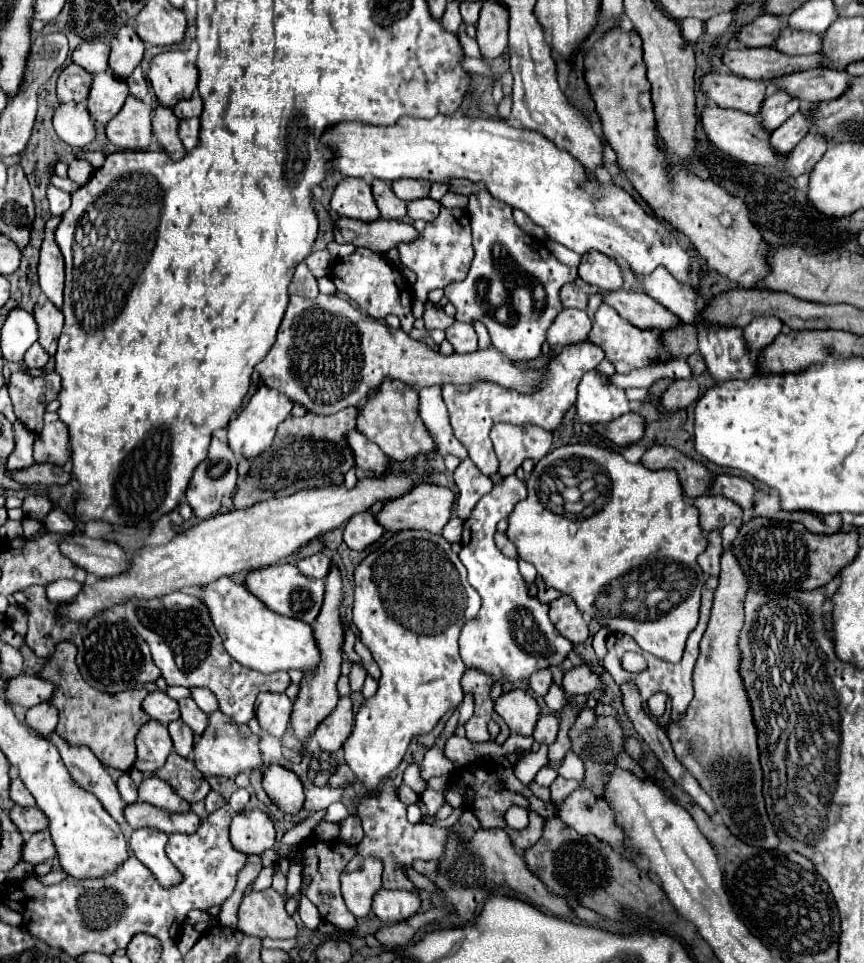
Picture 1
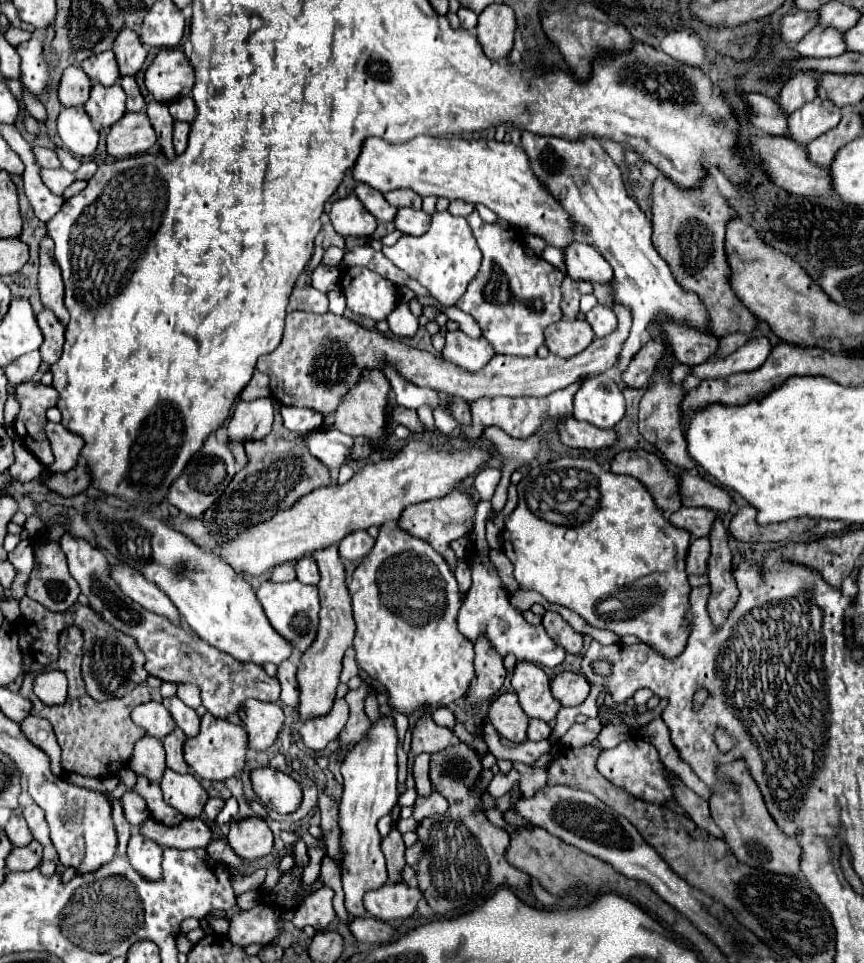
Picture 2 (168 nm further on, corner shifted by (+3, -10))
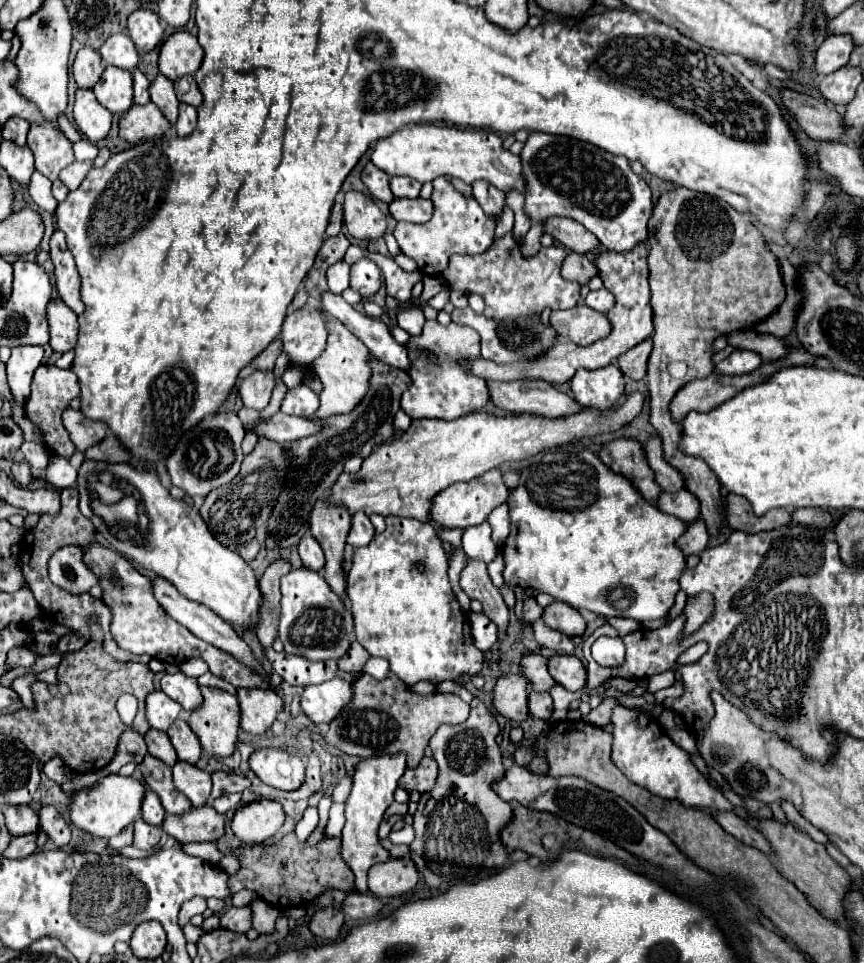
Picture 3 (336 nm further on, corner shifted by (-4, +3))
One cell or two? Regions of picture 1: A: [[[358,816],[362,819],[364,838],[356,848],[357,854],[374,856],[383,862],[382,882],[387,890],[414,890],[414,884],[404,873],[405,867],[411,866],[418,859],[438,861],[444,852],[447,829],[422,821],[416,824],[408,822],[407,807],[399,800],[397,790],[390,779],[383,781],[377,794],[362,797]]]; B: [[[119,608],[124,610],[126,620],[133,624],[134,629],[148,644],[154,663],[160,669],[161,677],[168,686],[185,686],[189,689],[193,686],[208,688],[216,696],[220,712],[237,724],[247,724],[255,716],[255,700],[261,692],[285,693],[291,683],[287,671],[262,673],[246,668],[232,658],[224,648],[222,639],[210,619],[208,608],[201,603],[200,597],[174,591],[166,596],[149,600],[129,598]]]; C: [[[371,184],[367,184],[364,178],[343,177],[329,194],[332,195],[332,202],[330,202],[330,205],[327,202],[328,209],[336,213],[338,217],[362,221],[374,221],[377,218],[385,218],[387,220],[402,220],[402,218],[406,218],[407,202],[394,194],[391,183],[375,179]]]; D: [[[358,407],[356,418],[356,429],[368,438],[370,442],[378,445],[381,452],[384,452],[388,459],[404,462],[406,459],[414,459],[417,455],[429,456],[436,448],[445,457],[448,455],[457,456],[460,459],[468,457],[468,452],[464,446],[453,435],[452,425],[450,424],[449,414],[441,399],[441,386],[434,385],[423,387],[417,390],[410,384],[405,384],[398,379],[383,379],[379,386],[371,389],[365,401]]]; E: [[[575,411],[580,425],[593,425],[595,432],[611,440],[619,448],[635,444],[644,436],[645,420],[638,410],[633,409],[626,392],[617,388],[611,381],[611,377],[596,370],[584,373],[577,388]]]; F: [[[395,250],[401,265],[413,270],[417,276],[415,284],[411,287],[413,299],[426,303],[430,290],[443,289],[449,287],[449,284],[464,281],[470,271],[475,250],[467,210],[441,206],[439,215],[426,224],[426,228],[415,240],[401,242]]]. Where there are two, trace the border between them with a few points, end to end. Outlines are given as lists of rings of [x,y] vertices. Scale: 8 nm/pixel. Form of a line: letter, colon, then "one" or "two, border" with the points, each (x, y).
A: one
B: one
C: two, border (371, 185), (371, 194), (381, 217)
D: two, border (418, 390), (417, 413), (436, 447)
E: two, border (632, 410), (623, 413), (616, 419), (610, 419), (605, 423), (595, 423), (593, 425)
F: one

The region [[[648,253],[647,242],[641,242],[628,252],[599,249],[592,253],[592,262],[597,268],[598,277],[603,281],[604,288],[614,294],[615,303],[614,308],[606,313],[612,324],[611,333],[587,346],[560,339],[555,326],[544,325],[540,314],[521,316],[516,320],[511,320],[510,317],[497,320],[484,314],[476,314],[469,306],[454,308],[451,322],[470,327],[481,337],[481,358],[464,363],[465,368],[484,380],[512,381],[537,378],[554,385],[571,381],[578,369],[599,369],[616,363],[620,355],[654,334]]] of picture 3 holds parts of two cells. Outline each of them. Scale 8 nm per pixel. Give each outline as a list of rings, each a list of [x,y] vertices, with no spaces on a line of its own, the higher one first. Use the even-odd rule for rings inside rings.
[[[641,242],[628,252],[616,252],[599,249],[592,253],[592,262],[597,268],[598,277],[604,288],[614,294],[614,308],[606,313],[611,322],[611,333],[604,339],[587,346],[571,343],[567,339],[559,339],[550,350],[534,362],[517,362],[512,364],[496,364],[487,359],[478,358],[464,363],[469,372],[484,380],[512,381],[523,378],[537,378],[551,384],[564,384],[572,380],[576,371],[581,368],[599,369],[616,363],[620,355],[633,349],[638,343],[651,338],[654,334],[653,310],[651,305],[651,289],[649,287],[649,268],[647,263],[649,248],[647,242]]]
[[[469,306],[454,308],[451,322],[465,325],[479,333],[481,337],[481,358],[496,364],[512,364],[517,362],[534,362],[541,358],[559,340],[558,332],[552,324],[544,325],[540,314],[521,316],[516,320],[510,317],[504,320],[491,319],[484,314],[476,314]]]

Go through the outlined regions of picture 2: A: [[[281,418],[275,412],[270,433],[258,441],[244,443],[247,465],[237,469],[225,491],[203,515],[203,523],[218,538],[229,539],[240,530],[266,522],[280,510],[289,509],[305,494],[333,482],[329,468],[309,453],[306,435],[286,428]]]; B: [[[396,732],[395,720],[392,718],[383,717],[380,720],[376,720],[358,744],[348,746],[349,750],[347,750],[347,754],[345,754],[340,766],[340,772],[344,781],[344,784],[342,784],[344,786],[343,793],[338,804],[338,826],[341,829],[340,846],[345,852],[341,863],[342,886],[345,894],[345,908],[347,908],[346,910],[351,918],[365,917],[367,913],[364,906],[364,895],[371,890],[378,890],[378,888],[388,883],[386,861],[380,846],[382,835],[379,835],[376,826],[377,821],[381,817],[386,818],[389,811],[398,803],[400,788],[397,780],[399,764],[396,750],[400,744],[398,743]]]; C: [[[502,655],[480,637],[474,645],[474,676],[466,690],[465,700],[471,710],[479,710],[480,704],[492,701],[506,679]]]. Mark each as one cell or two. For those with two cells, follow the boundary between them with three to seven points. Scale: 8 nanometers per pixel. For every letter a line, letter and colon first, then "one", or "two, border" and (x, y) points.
A: one
B: one
C: one

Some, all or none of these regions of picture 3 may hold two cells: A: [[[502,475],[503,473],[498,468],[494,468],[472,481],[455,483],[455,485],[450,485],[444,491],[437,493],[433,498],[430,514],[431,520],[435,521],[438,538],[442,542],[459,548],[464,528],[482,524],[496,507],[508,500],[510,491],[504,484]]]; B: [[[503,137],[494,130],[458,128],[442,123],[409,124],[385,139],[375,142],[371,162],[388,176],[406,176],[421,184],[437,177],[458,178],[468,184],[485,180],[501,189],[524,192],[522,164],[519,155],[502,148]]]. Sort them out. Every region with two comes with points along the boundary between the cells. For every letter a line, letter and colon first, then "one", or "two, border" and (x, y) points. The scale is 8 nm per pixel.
A: two, border (435, 526), (441, 525), (462, 529)
B: one

